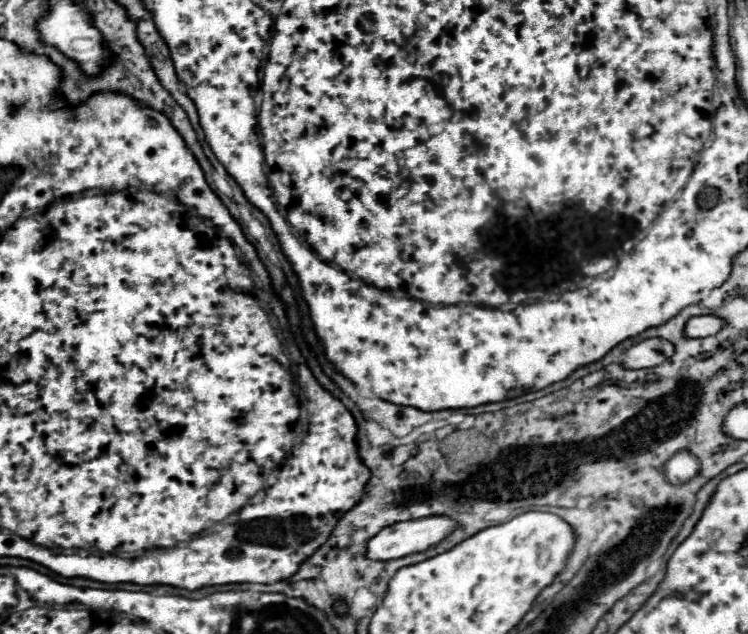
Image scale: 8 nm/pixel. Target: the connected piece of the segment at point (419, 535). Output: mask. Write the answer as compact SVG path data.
M433 515L415 521L403 521L391 527L385 527L377 537L367 545L367 557L389 561L405 555L427 551L429 547L447 539L455 529L457 521L447 515Z

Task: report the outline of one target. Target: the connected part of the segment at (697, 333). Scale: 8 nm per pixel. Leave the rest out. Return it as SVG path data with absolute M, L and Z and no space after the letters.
M701 315L701 317L691 317L687 321L685 333L689 337L709 337L709 335L717 335L723 329L725 321L717 315Z

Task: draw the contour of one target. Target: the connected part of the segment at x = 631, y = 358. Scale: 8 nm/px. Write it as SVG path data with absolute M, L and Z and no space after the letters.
M645 339L623 355L623 367L627 369L645 369L661 365L665 359L669 359L675 353L675 345L665 339Z

